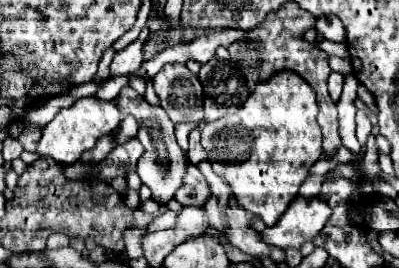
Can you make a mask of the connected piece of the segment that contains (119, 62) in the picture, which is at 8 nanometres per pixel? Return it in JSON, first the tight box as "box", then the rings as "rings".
{"box":[110,25,150,75],"rings":[[[146,25],[132,45],[128,45],[124,51],[118,51],[116,53],[116,57],[113,58],[110,64],[112,75],[138,73],[138,69],[142,65],[142,46],[149,36],[150,30]]]}

